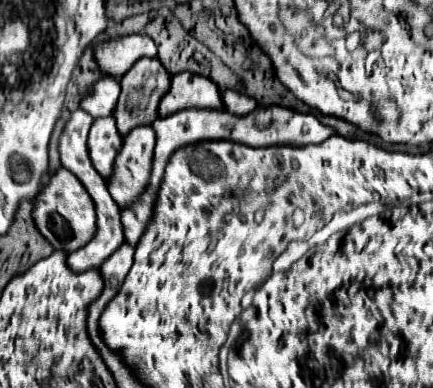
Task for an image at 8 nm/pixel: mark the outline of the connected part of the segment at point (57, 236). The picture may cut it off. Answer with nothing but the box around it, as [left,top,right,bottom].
[31,169,95,251]

